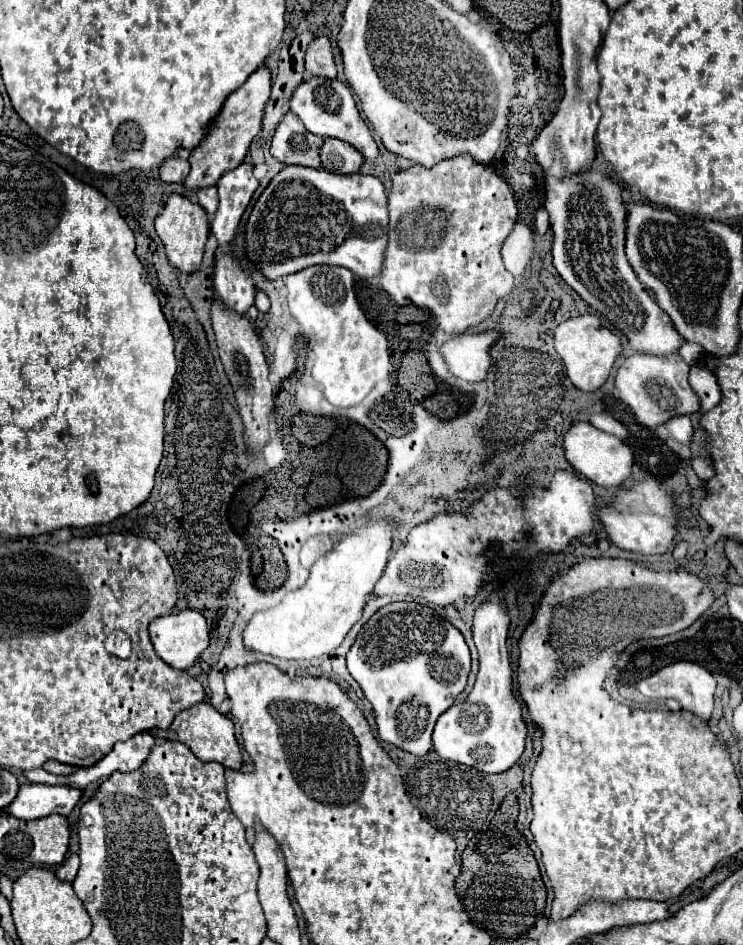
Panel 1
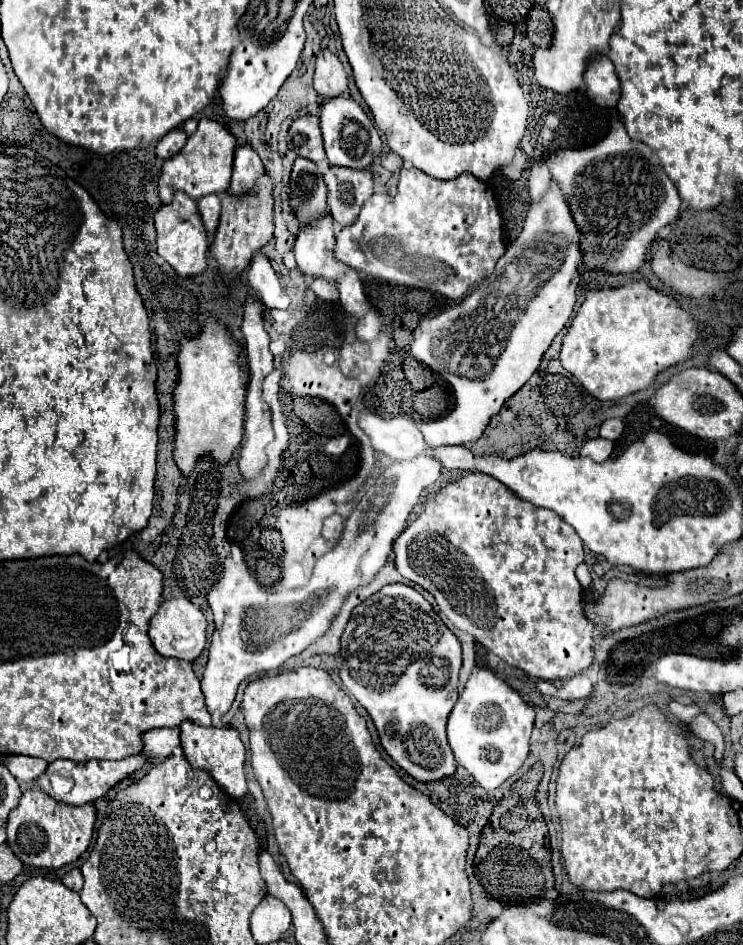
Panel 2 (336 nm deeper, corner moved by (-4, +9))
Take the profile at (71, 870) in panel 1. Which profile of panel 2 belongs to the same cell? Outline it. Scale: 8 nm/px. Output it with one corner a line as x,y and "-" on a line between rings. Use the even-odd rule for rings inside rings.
73,868
69,870
65,876
63,876
63,884
75,892
79,892
83,888
83,874
79,868

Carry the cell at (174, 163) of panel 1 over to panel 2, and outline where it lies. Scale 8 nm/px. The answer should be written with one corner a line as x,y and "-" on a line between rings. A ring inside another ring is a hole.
175,128
173,132
169,132
167,136
163,136
163,138
159,140
155,152
157,152
159,158
167,160
167,158
175,156
177,152
181,152
181,148
185,146
185,142
187,142
187,134
185,134
185,130
183,130
183,128

